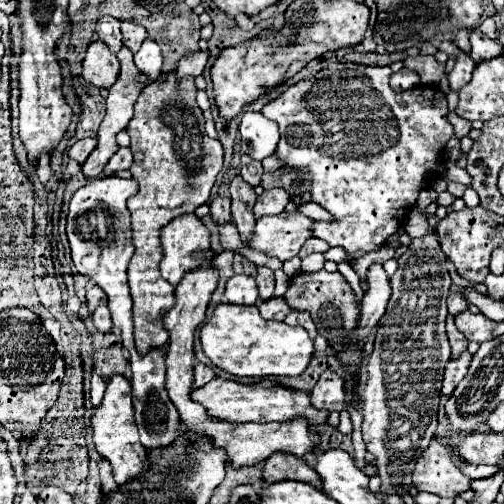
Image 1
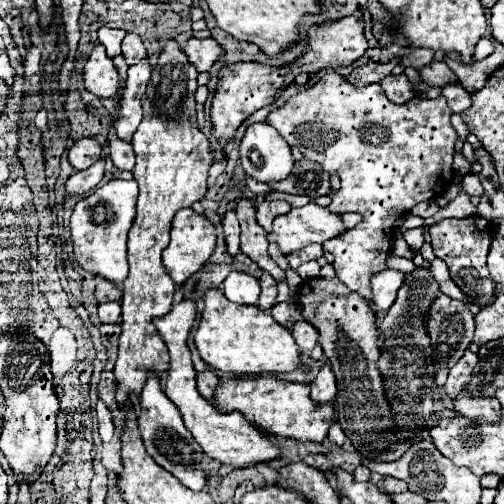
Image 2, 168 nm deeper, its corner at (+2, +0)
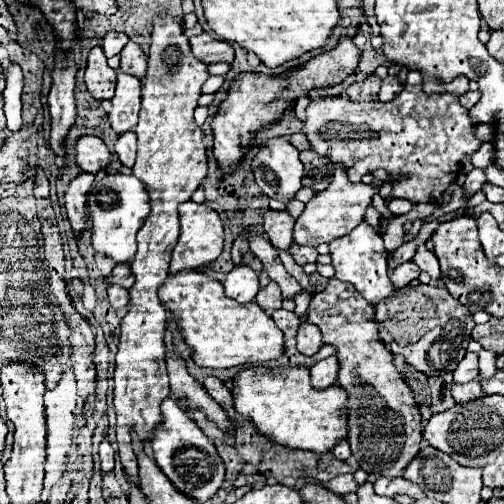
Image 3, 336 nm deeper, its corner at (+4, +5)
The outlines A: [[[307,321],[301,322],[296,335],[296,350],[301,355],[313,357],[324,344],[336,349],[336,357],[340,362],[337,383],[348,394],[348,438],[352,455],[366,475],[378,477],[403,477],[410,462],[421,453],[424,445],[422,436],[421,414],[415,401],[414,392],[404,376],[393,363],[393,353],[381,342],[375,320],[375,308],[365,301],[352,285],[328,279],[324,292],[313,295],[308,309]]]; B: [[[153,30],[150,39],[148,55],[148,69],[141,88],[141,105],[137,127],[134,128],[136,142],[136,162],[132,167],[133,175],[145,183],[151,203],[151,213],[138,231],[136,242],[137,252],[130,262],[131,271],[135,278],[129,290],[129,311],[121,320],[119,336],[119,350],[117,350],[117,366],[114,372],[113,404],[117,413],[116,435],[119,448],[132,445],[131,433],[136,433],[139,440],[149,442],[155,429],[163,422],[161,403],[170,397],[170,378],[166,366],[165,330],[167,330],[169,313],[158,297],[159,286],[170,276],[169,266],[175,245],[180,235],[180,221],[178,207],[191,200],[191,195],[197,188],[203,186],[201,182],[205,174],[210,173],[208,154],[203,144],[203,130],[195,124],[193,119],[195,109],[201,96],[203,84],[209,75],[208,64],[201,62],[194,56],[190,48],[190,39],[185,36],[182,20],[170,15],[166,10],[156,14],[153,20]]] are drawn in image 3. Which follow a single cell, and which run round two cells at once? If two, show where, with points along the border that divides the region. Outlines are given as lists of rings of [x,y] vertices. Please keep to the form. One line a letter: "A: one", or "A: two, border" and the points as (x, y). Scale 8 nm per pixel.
A: two, border (307, 321), (313, 323), (318, 328), (324, 343)
B: one

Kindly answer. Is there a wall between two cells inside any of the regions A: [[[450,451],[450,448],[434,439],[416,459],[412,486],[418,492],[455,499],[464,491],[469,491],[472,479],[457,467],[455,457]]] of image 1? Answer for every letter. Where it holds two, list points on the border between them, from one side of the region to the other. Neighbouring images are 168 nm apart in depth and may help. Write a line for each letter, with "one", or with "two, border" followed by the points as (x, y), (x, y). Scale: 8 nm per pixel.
A: one

